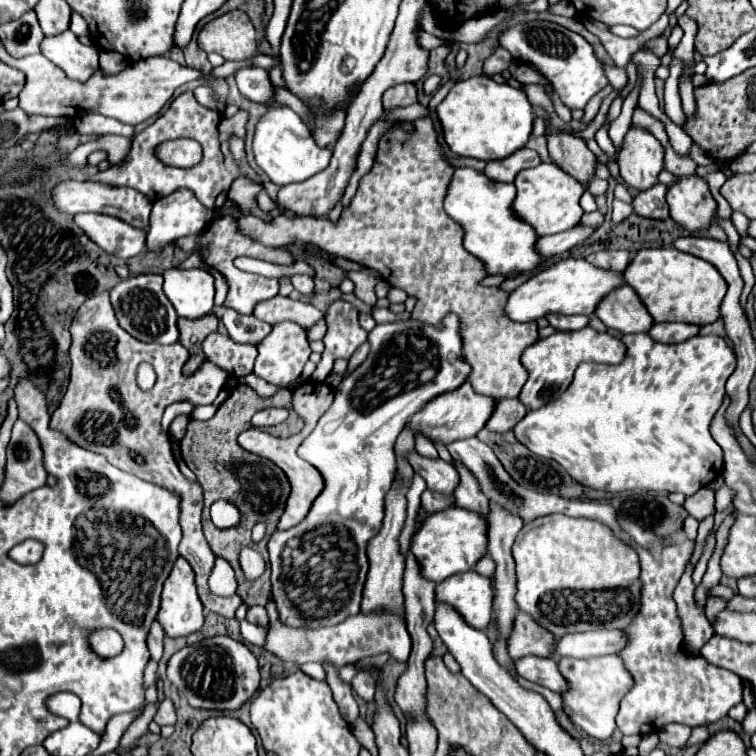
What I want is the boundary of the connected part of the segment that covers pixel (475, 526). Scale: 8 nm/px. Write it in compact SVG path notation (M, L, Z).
M451 506L425 518L421 530L413 536L411 550L421 564L423 576L433 582L443 582L453 574L471 570L487 554L487 544L487 520L483 520L477 512Z

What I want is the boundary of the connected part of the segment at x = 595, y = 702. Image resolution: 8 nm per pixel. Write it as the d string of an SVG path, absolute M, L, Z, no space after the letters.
M599 656L599 658L561 658L559 672L569 682L569 692L563 694L565 700L565 714L571 718L573 724L583 728L589 736L605 740L615 730L615 716L619 710L621 698L631 690L633 676L625 670L625 664L619 656Z

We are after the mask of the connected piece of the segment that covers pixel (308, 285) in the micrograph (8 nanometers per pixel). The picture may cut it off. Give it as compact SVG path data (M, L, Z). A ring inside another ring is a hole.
M293 276L291 278L291 282L293 282L293 286L295 286L295 290L299 290L301 294L311 294L313 292L313 278L311 276Z

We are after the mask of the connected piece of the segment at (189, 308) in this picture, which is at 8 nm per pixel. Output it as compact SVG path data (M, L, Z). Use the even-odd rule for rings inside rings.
M169 268L165 276L165 296L171 300L173 308L183 318L201 318L213 308L213 276L205 270L179 270Z

